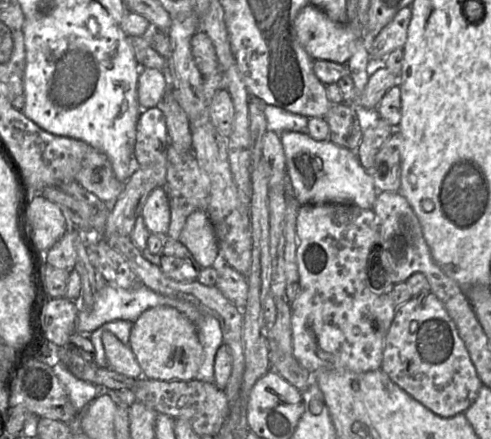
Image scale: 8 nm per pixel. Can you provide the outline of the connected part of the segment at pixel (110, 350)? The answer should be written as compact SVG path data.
M105 332L102 336L108 367L119 374L139 378L143 376L131 348L122 343L114 334Z

